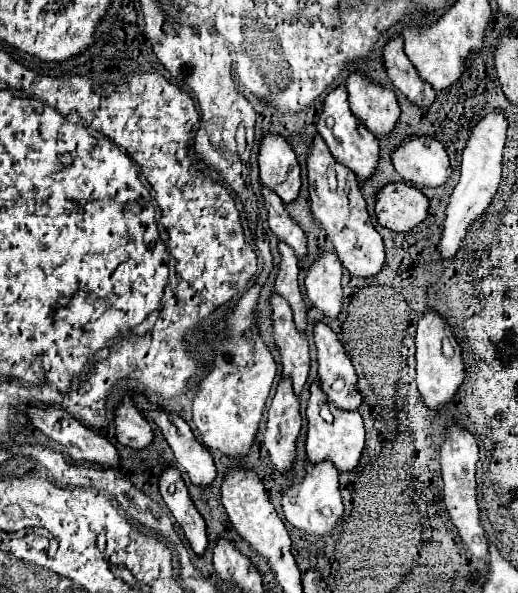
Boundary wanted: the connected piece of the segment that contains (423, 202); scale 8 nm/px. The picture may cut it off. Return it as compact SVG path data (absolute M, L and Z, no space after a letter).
M394 182L378 192L374 210L384 228L408 232L428 216L428 198L408 182Z

